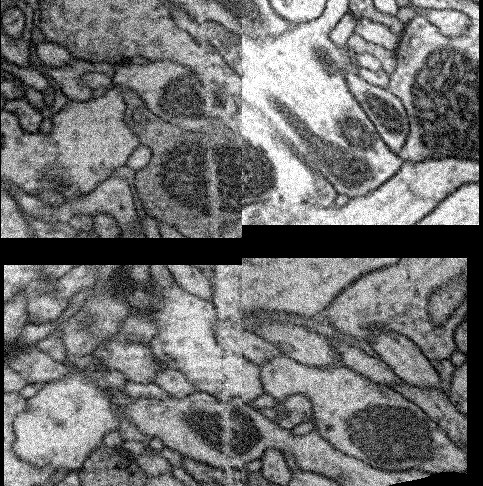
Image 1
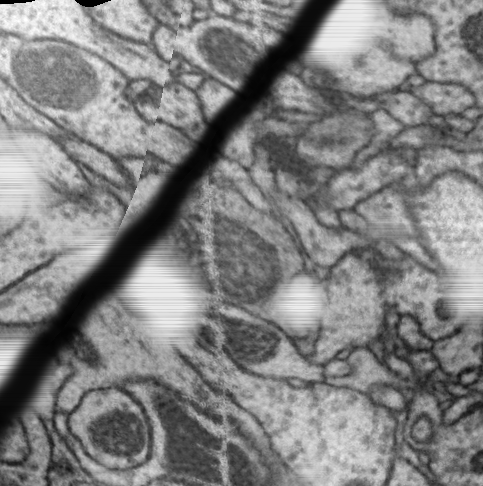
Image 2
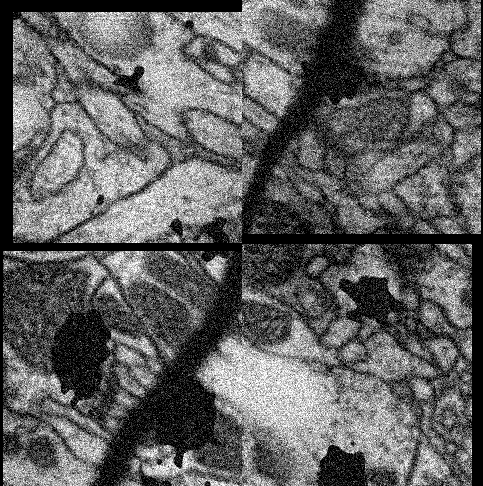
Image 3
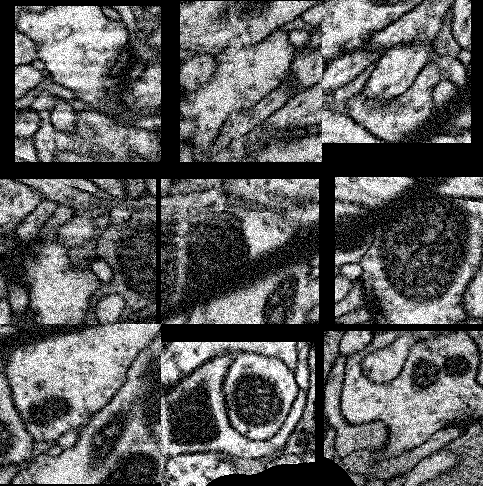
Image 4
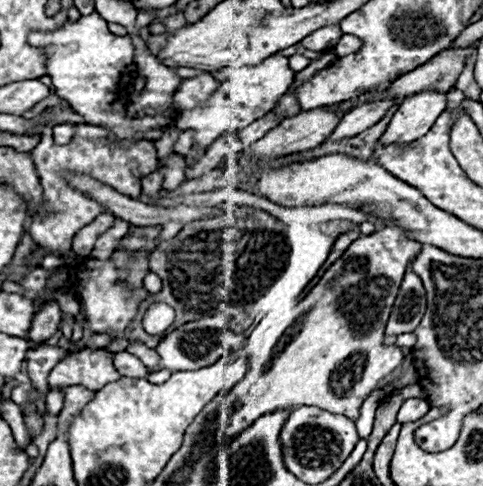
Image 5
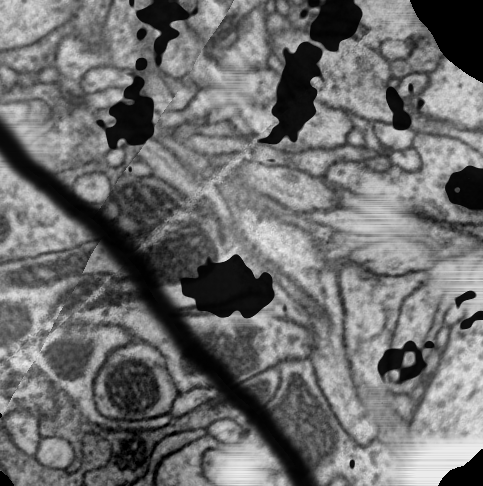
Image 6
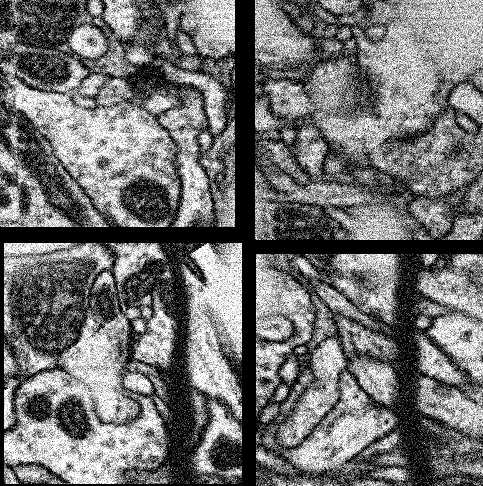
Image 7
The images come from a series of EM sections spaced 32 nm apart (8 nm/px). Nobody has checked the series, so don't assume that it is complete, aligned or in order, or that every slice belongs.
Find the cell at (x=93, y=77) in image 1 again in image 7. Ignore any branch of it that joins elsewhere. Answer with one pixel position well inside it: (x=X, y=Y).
(x=118, y=92)

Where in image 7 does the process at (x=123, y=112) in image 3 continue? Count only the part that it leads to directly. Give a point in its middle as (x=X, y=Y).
(x=375, y=377)

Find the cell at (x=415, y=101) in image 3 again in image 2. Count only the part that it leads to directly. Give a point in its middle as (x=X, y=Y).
(x=387, y=126)

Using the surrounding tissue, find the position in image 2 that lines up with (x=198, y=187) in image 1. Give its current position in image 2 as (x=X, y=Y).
(x=225, y=243)

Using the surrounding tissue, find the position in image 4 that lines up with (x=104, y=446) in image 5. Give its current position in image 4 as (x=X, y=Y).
(x=46, y=377)

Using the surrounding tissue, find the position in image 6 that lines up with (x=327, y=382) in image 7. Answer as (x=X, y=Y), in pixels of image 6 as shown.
(x=425, y=294)

